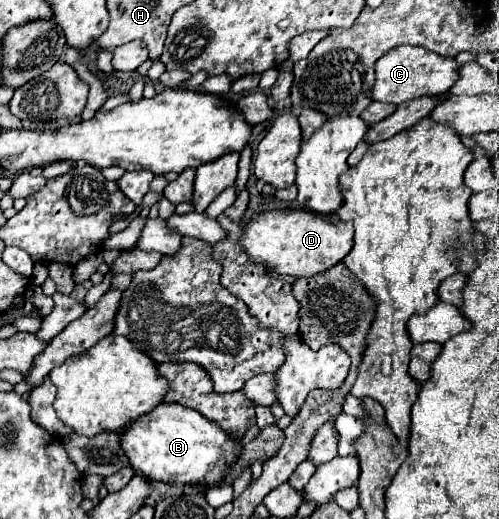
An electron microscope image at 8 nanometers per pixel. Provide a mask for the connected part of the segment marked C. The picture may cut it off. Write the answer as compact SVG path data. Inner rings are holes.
M418 46L392 48L390 54L384 54L376 62L376 84L372 88L372 98L378 102L402 104L424 94L444 94L456 82L458 68L460 64L454 58L440 58L438 54L432 54L430 50Z

